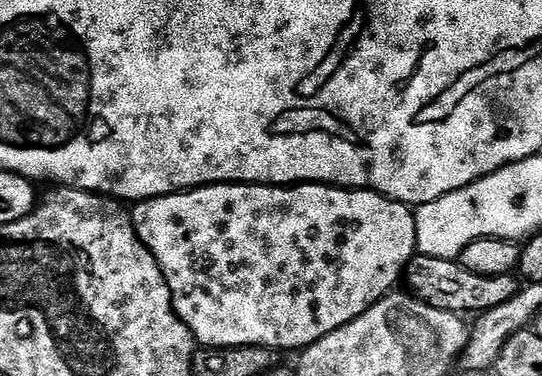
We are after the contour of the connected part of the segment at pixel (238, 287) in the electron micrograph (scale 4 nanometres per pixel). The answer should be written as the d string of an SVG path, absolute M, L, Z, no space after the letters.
M205 185L202 189L189 189L183 193L171 193L165 197L151 197L148 201L141 201L135 206L136 210L131 210L130 216L132 226L138 235L138 239L150 251L150 255L154 255L154 259L158 263L158 267L162 271L162 275L166 279L166 283L170 287L170 295L172 296L172 306L176 308L176 314L182 319L182 323L186 323L186 327L190 327L193 338L201 346L210 348L222 347L242 347L243 345L261 345L267 349L275 349L283 351L283 349L296 349L295 351L303 351L308 346L313 345L318 339L322 339L326 335L330 335L336 329L342 328L346 323L350 323L358 315L362 315L370 308L375 301L380 301L383 297L387 297L389 293L397 288L396 280L405 276L407 267L411 261L417 256L416 248L416 215L409 206L392 201L389 197L384 197L381 193L373 193L370 189L338 189L330 185L293 185L291 187L277 187L274 185Z

